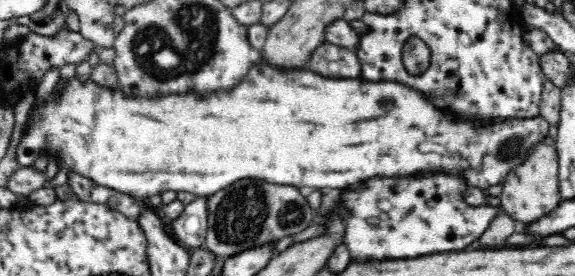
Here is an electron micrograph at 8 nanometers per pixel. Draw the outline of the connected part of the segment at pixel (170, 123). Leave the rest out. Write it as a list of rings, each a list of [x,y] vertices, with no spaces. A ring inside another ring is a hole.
[[[254,64],[252,68],[248,71],[248,74],[244,77],[244,80],[240,81],[240,84],[237,84],[234,88],[228,89],[228,92],[216,92],[216,94],[208,94],[208,96],[196,96],[196,94],[182,94],[182,96],[178,96],[178,94],[174,94],[174,96],[162,96],[162,98],[156,98],[156,100],[144,100],[144,98],[130,98],[130,96],[126,96],[124,94],[124,91],[120,91],[120,88],[116,89],[115,91],[112,91],[112,89],[108,89],[108,87],[101,87],[100,85],[96,85],[92,83],[92,81],[88,80],[85,83],[82,83],[82,81],[78,81],[78,79],[73,79],[71,82],[66,84],[64,86],[62,91],[62,96],[59,99],[51,99],[46,103],[46,106],[40,110],[39,114],[40,122],[36,122],[34,126],[32,126],[32,130],[22,138],[22,142],[20,142],[20,146],[18,146],[18,152],[17,152],[17,159],[18,162],[20,162],[21,166],[33,166],[34,162],[36,162],[36,158],[40,156],[40,152],[44,150],[46,154],[44,156],[52,156],[54,152],[58,152],[60,154],[60,158],[62,158],[62,162],[64,162],[64,166],[62,166],[62,172],[58,172],[52,180],[49,180],[47,182],[47,185],[51,188],[55,189],[58,186],[62,186],[66,183],[66,180],[68,180],[68,172],[70,170],[76,170],[76,172],[80,172],[82,176],[85,176],[86,178],[91,178],[92,180],[95,180],[98,184],[102,184],[104,186],[107,186],[108,188],[111,188],[112,191],[116,191],[117,193],[124,193],[124,195],[130,195],[134,198],[137,198],[138,200],[142,202],[146,202],[146,200],[154,195],[161,195],[162,193],[166,191],[172,191],[172,192],[180,192],[180,191],[186,191],[190,192],[194,195],[198,195],[198,197],[210,197],[212,194],[215,194],[216,192],[219,192],[222,190],[222,188],[226,188],[230,184],[234,184],[237,180],[242,179],[262,179],[266,182],[272,183],[272,184],[279,184],[279,185],[292,185],[295,187],[298,187],[299,189],[303,191],[308,190],[319,190],[320,188],[347,188],[352,187],[353,184],[356,184],[358,182],[364,182],[364,178],[392,178],[392,176],[410,176],[410,174],[416,174],[416,172],[438,172],[438,173],[444,173],[444,175],[456,175],[458,177],[462,177],[464,181],[466,181],[467,187],[476,187],[481,188],[482,191],[486,191],[487,188],[490,188],[490,186],[496,186],[496,184],[503,184],[506,180],[506,176],[508,176],[510,171],[513,171],[517,166],[520,166],[523,162],[526,156],[528,156],[547,136],[548,136],[548,123],[543,120],[543,118],[538,115],[534,116],[532,118],[482,118],[482,120],[468,120],[468,118],[464,118],[466,120],[466,124],[454,124],[452,126],[452,120],[456,118],[458,120],[457,116],[454,116],[453,112],[444,112],[444,109],[438,110],[428,98],[426,98],[426,95],[423,92],[420,92],[418,88],[412,88],[411,86],[408,86],[407,84],[402,84],[401,82],[370,82],[370,81],[364,81],[361,78],[358,79],[333,79],[332,77],[323,77],[322,75],[316,74],[308,68],[302,68],[302,69],[290,69],[289,71],[280,71],[280,69],[274,69],[274,67],[270,67],[268,65],[258,65]]]

